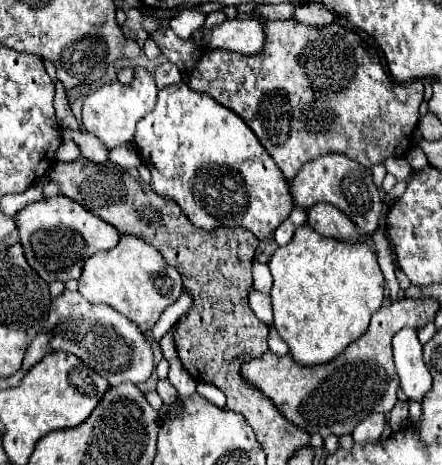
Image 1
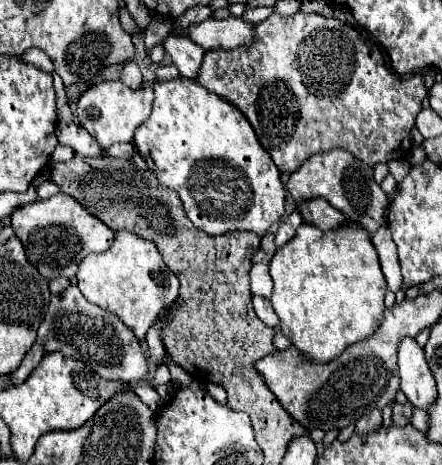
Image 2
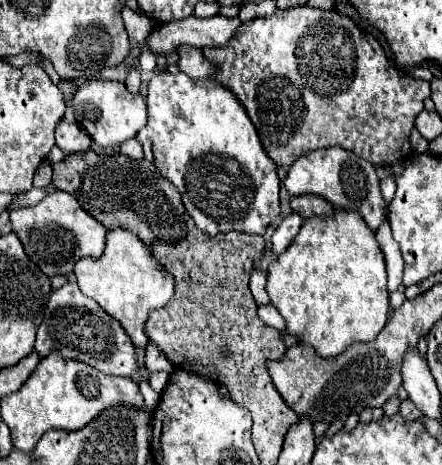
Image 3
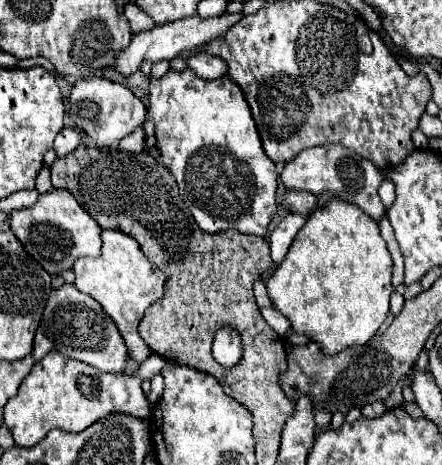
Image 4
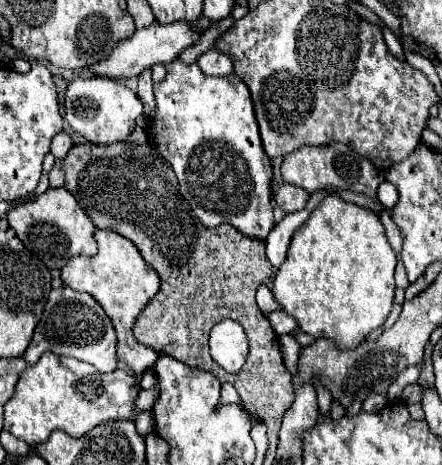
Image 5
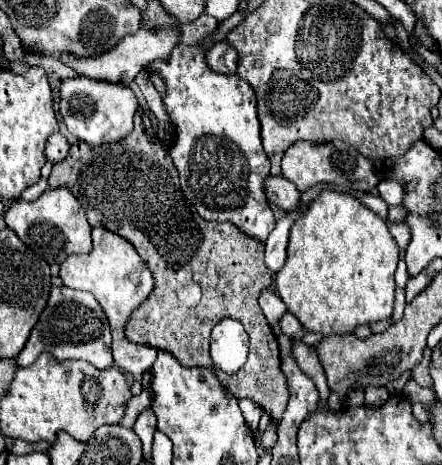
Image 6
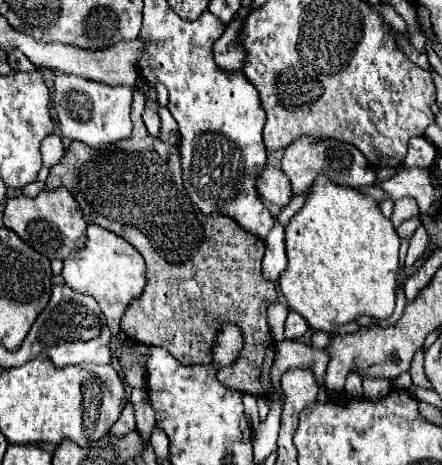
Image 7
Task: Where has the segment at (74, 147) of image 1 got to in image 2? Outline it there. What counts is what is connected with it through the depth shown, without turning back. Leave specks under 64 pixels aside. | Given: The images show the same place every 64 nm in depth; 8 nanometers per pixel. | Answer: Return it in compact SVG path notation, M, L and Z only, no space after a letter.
M58 144L54 154L52 154L52 162L68 162L74 158L74 150L70 146L64 146L64 144Z

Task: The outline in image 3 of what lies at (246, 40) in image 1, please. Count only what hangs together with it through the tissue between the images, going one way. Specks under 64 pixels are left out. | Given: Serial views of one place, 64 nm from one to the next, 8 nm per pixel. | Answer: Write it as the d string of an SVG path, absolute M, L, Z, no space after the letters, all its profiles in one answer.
M188 16L178 22L168 22L160 26L150 38L148 46L154 54L170 54L174 52L180 44L196 46L196 48L222 48L226 46L234 36L240 26L240 18L224 18L224 16L212 16L212 18L194 18Z

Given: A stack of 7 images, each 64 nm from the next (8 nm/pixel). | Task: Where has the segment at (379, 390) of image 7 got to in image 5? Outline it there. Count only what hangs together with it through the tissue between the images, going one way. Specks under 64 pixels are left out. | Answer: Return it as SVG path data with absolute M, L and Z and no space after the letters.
M376 394L376 396L368 396L368 400L364 400L362 410L364 410L364 412L370 412L370 414L376 414L376 412L380 412L386 404L388 404L388 402L386 402L386 396Z

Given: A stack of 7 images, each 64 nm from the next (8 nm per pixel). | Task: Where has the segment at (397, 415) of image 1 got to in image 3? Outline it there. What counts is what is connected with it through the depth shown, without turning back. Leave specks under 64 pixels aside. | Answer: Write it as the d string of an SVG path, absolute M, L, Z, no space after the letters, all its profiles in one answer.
M404 400L404 402L400 404L400 416L402 416L404 420L416 420L416 418L422 416L422 412L416 410L416 406L412 404L412 400Z

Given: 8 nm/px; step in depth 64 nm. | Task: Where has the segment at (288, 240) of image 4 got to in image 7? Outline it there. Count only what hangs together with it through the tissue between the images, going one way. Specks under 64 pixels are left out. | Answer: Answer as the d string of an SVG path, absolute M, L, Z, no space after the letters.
M276 224L266 238L266 254L262 260L262 272L268 280L278 282L280 272L286 268L286 242L284 242L284 224Z

